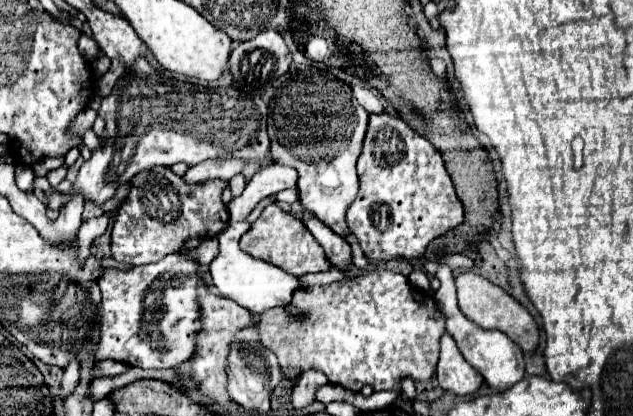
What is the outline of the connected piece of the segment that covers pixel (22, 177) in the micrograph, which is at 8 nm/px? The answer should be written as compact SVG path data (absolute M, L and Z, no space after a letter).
M19 166L17 168L17 186L21 186L21 190L31 190L33 180L35 180L35 174L29 166Z

